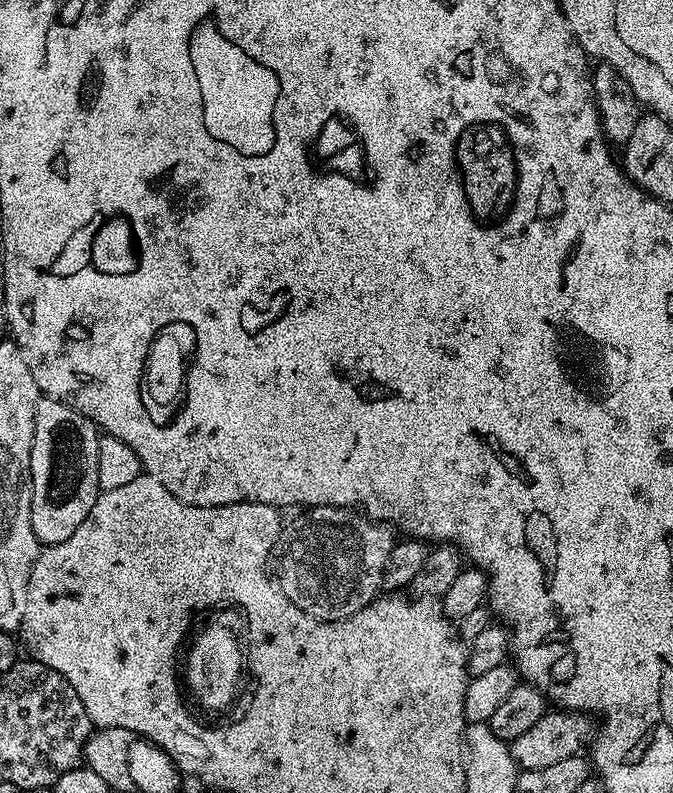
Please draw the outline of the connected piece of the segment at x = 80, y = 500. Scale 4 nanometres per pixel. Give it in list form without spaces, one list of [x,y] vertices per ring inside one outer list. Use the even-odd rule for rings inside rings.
[[[42,398],[34,414],[32,529],[44,546],[59,546],[86,522],[90,506],[100,497],[98,446],[101,433],[91,420],[57,400]]]

